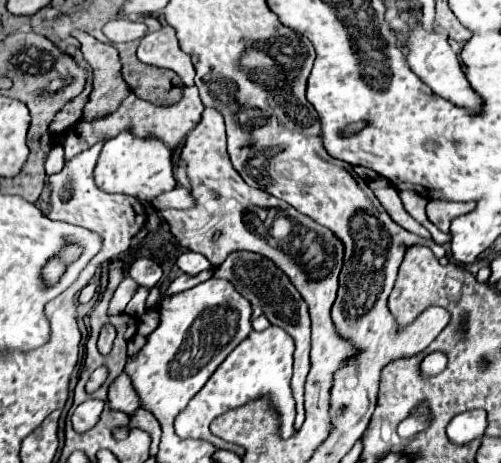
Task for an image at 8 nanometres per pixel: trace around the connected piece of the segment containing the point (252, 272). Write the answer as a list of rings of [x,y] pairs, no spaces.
[[[230,253],[228,259],[216,267],[214,277],[230,281],[240,295],[244,295],[254,305],[260,305],[266,319],[272,325],[282,327],[286,333],[290,333],[296,339],[296,353],[294,353],[294,377],[292,377],[292,395],[296,399],[296,423],[294,429],[302,427],[304,421],[304,379],[306,379],[306,361],[308,361],[308,345],[310,345],[310,317],[306,301],[298,297],[298,289],[292,285],[288,275],[284,275],[270,259],[254,253]]]

